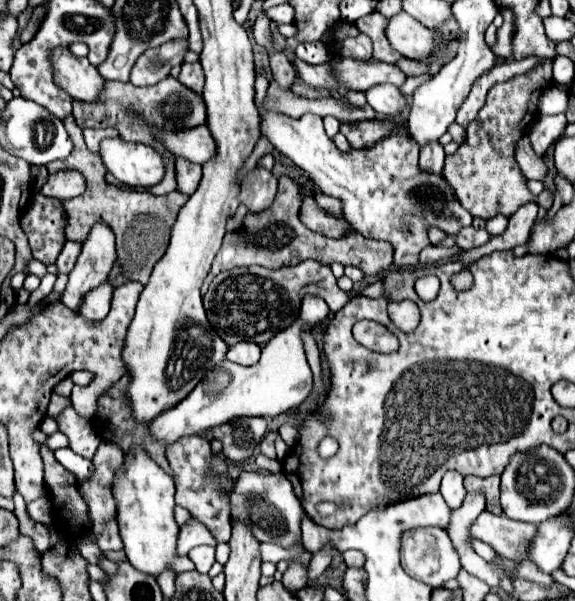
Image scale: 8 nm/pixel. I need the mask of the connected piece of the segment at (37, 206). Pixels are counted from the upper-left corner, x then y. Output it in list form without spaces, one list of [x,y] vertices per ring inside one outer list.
[[[35,194],[23,210],[21,228],[29,238],[33,258],[43,264],[53,264],[65,244],[63,202]]]

